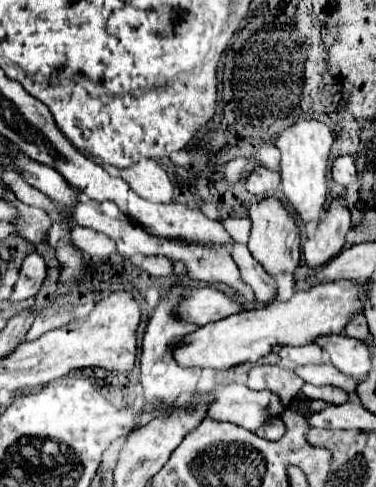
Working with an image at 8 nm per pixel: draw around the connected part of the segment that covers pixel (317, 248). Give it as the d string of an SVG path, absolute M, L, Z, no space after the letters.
M333 200L325 220L319 222L313 238L307 238L303 244L303 254L307 268L315 270L325 266L329 260L339 256L345 246L345 234L351 228L351 214L345 206L345 200Z

